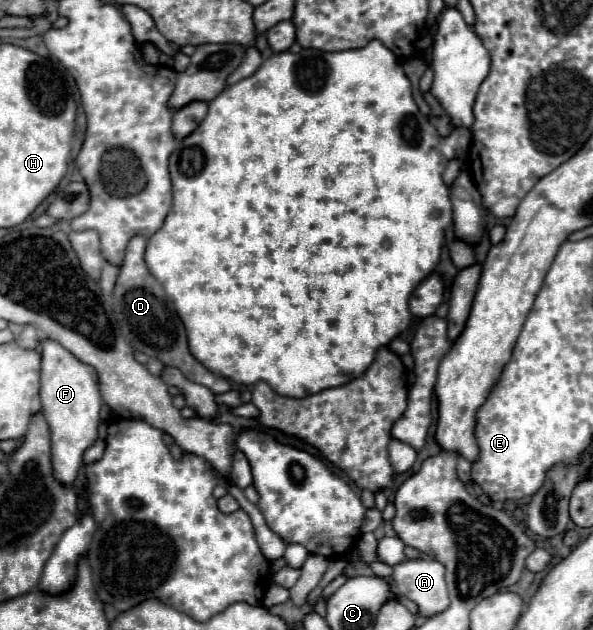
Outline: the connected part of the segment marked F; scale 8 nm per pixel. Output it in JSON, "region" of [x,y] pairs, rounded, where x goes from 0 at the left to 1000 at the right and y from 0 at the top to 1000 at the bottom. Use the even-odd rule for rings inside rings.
{"region":[[[86,538],[73,541],[69,563],[69,643],[86,681],[89,754],[99,767],[120,773],[140,741],[140,719],[164,700],[167,652],[174,640],[164,589],[153,579],[133,576],[116,557],[106,557],[106,551]]]}

